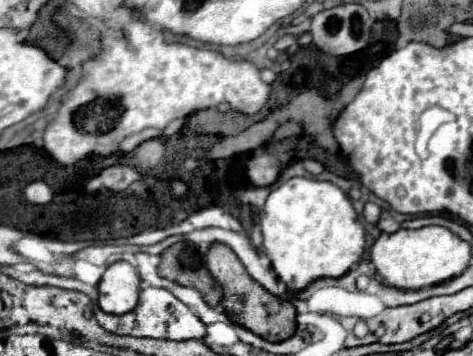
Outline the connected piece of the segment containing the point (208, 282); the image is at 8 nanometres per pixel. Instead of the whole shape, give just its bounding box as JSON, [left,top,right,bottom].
[159,241,221,307]

